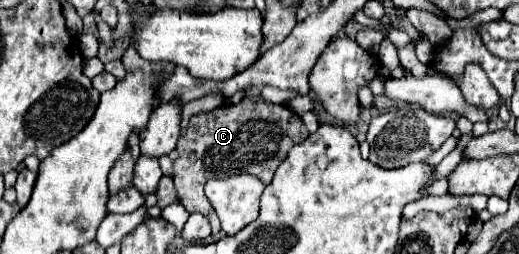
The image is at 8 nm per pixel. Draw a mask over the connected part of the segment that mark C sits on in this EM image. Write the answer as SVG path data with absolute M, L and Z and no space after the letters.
M260 97L242 99L236 105L220 105L208 113L194 115L188 121L186 135L182 135L176 145L178 159L174 161L172 179L180 203L188 213L202 213L210 221L214 235L220 233L220 221L212 209L212 203L204 195L204 183L208 179L248 173L268 185L290 147L306 137L308 129L304 127L300 115L292 113L284 105L268 105Z

